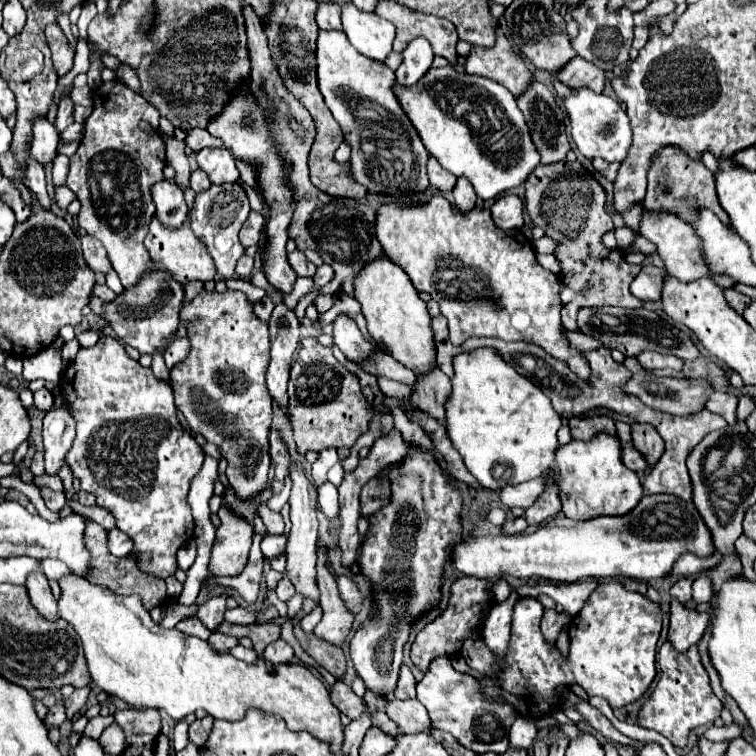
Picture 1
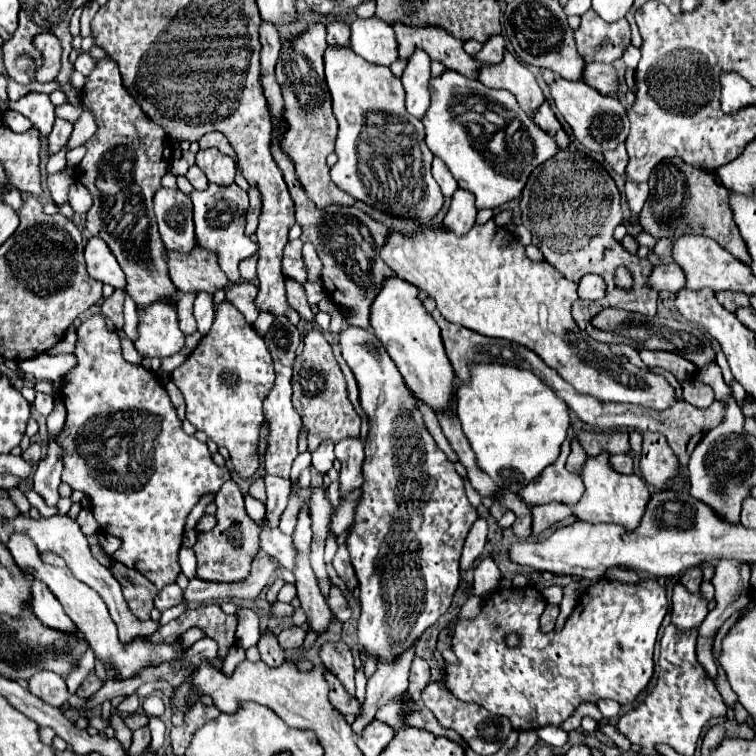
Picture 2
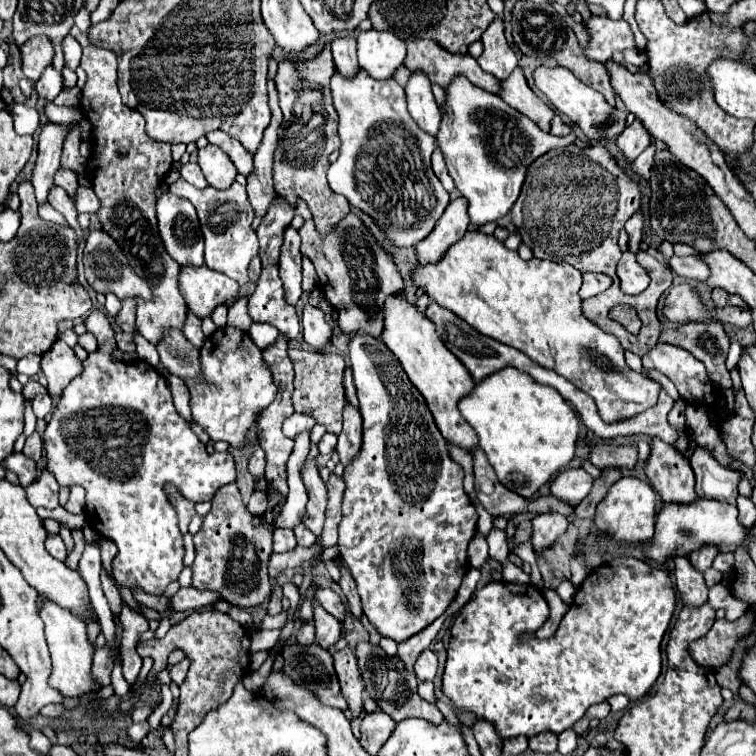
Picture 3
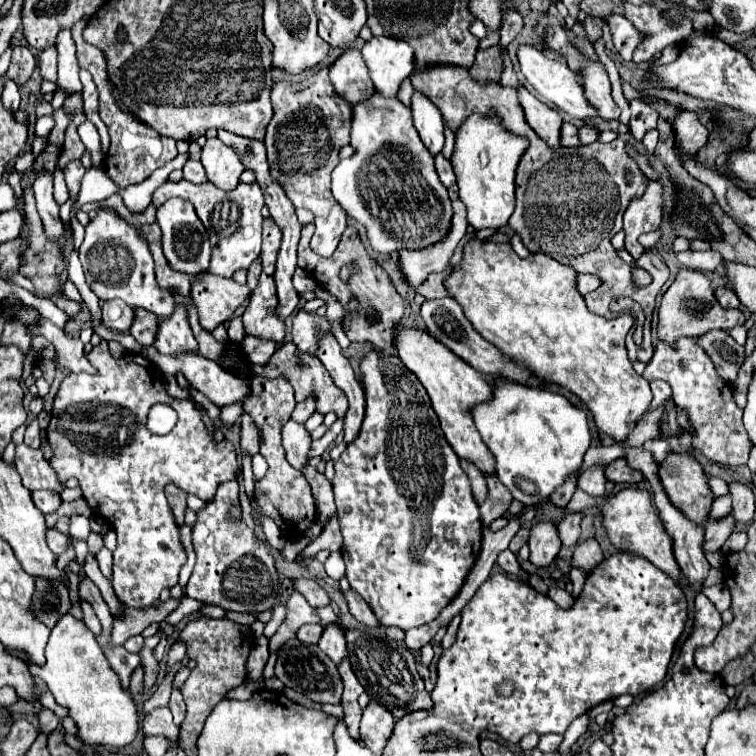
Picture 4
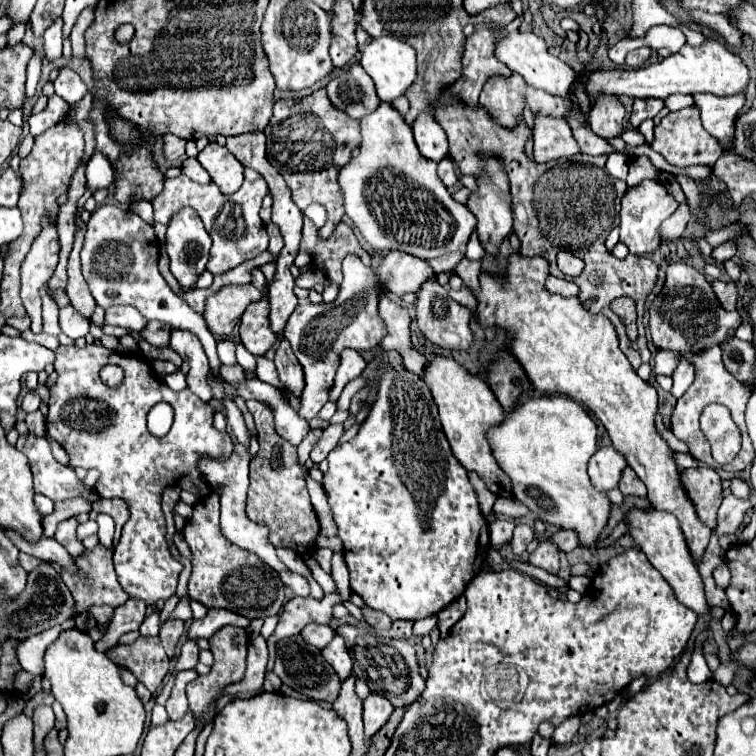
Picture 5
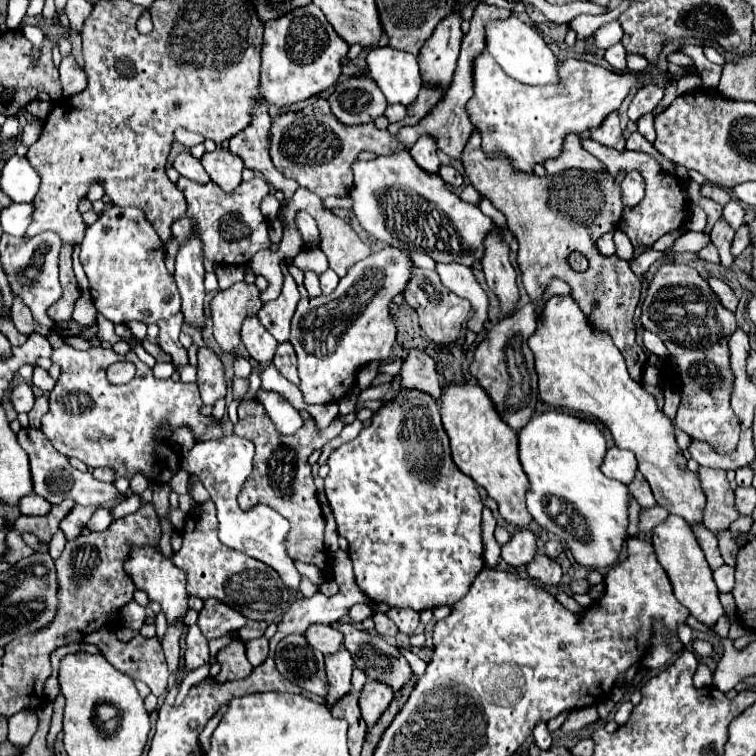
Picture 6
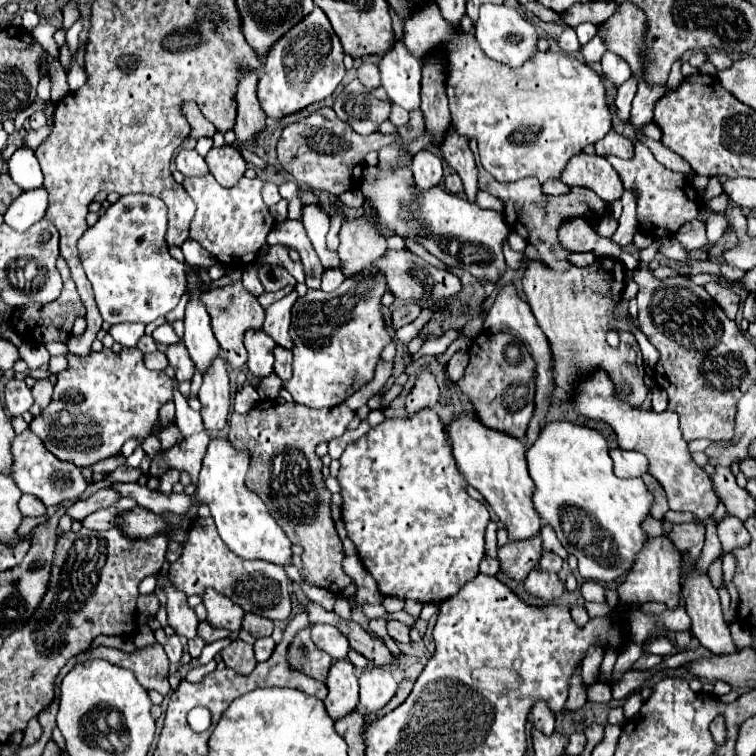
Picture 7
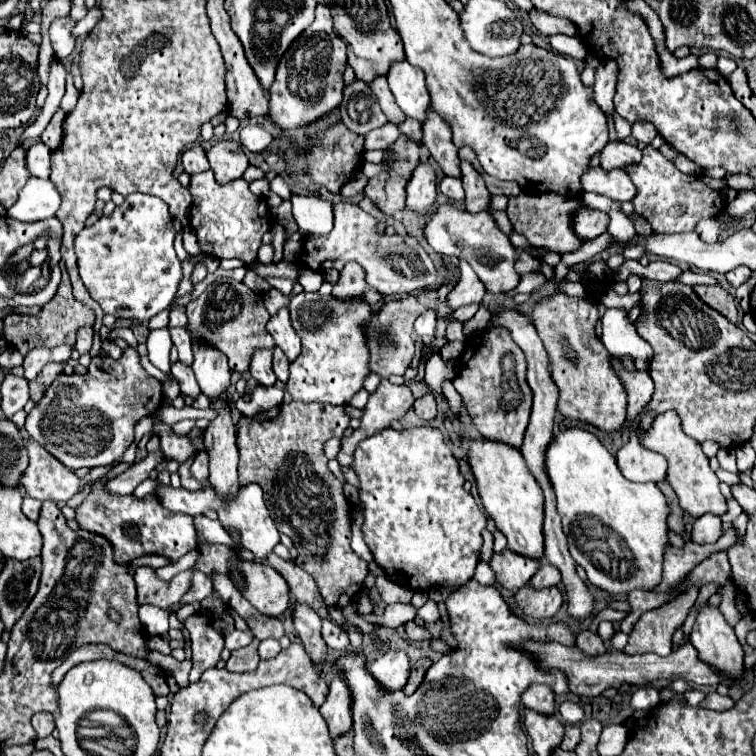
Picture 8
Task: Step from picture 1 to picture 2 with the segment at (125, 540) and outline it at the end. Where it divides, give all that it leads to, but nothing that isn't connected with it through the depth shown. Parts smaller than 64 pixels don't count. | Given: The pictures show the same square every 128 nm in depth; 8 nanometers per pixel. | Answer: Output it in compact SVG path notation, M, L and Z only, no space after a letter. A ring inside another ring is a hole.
M100 532L99 534L99 541L102 546L102 548L105 550L107 554L112 555L116 550L119 549L121 546L121 540L117 537L106 535L104 537L104 532Z

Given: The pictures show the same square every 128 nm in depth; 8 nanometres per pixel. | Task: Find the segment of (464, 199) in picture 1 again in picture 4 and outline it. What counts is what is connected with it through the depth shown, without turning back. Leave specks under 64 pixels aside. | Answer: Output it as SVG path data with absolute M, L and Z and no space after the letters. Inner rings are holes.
M454 200L452 210L454 214L450 222L450 232L438 244L426 246L422 250L400 250L402 272L412 288L420 286L428 278L428 274L442 272L450 266L450 258L468 228L466 206L462 204L462 200Z

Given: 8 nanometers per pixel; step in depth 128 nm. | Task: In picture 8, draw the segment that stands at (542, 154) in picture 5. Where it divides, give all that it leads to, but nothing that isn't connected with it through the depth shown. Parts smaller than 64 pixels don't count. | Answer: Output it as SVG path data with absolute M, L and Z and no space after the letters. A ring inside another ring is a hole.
M590 166L580 180L584 192L596 192L616 202L630 202L634 198L634 184L624 170L604 170L600 166Z

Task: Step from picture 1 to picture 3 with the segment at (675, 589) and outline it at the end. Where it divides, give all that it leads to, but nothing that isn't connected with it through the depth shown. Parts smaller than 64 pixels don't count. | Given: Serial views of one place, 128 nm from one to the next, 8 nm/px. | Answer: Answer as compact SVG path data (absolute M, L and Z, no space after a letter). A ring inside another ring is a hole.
M702 548L702 552L694 552L694 556L690 556L690 564L698 570L698 572L706 572L712 566L712 560L716 558L718 548Z

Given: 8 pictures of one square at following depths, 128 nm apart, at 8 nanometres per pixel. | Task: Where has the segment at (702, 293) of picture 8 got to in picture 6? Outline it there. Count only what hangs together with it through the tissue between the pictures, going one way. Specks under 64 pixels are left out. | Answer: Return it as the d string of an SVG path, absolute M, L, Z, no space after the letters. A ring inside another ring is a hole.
M710 278L710 280L708 280L708 284L710 284L710 288L718 294L718 298L720 298L720 302L722 302L722 306L724 306L724 308L728 308L730 312L734 312L734 310L736 310L736 306L738 306L738 298L734 296L732 288L730 288L724 280L720 280L720 278Z

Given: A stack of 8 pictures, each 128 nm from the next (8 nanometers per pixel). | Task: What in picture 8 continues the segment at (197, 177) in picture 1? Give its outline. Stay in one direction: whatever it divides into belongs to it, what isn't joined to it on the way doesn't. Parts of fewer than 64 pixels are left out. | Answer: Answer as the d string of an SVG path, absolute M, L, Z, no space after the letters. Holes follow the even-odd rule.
M194 146L182 154L182 166L184 166L186 174L190 174L190 176L210 168L208 160L206 160L206 152L200 146Z

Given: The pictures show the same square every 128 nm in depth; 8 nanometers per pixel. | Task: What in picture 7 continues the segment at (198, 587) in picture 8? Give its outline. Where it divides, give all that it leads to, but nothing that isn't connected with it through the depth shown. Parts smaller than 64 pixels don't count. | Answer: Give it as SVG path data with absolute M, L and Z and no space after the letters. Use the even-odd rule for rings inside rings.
M212 588L204 592L204 606L206 606L206 620L212 628L226 628L226 630L238 630L242 626L244 612L240 606L236 606L232 600L226 600L220 592L214 592Z

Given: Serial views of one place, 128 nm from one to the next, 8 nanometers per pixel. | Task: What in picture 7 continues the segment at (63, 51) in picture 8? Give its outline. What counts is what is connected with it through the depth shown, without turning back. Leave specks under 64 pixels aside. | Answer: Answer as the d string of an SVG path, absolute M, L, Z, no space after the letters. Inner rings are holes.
M40 24L38 28L32 30L32 36L34 36L50 54L58 56L58 46L56 46L56 42L54 42L54 38L52 38L54 32L56 32L54 26L50 26L50 24Z

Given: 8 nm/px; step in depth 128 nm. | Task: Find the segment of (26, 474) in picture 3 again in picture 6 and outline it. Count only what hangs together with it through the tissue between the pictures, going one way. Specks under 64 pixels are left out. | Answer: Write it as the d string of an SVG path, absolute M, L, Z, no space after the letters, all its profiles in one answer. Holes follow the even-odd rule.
M22 428L18 432L18 442L30 458L30 472L32 472L32 480L34 480L34 492L38 496L46 498L50 504L60 504L64 498L70 498L70 500L74 500L76 504L82 504L82 506L100 506L100 504L110 504L112 500L124 498L116 492L114 484L100 482L90 472L80 472L80 470L72 468L68 464L68 458L62 456L50 444L50 440L46 440L46 436L40 430Z

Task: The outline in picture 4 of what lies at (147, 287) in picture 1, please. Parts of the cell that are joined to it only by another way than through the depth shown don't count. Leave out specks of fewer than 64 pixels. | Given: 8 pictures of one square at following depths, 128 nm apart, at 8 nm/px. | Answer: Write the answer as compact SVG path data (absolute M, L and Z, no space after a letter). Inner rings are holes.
M180 352L176 356L156 354L152 362L164 372L176 376L178 372L190 382L190 386L202 392L208 400L218 404L234 404L248 392L248 384L242 384L230 372L222 372L216 362L200 356L198 352Z

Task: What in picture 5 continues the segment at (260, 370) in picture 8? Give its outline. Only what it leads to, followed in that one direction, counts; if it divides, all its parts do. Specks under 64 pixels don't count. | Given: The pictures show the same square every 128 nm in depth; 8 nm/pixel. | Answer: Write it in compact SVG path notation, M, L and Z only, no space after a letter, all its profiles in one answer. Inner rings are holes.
M268 282L262 290L262 300L252 302L242 314L240 340L252 354L266 354L278 342L278 334L270 330L270 304L268 304Z

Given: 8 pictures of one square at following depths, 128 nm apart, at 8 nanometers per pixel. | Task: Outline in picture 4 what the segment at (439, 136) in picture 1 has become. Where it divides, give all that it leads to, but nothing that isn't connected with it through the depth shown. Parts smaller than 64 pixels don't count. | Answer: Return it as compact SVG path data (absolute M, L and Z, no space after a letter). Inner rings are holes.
M494 112L488 116L484 114L470 114L458 128L456 132L456 142L454 142L454 152L452 152L452 168L458 180L460 188L460 200L468 208L468 224L472 228L502 228L508 224L510 214L514 212L514 178L516 178L516 168L528 150L528 138L526 136L516 136L510 130L502 126L502 118L496 116ZM584 125L578 131L578 137L582 144L589 145L597 141L599 135L599 131L596 129L592 129L588 125Z

